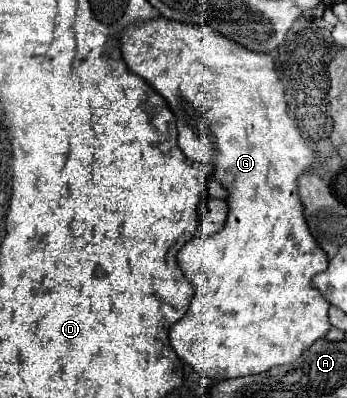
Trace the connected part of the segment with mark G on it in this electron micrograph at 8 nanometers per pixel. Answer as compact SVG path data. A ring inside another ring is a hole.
M157 16L155 20L145 20L145 22L137 22L137 24L129 24L127 28L123 28L123 32L119 34L119 48L123 52L123 58L129 66L131 72L139 74L155 92L159 92L169 108L173 110L175 118L177 118L177 130L179 130L179 148L183 150L183 154L187 158L199 160L199 162L207 162L215 166L215 178L229 190L229 216L227 216L227 224L209 238L195 238L191 242L187 242L181 252L179 252L179 262L183 268L183 274L187 276L187 280L193 284L193 300L191 306L187 310L187 314L175 322L169 328L169 342L171 348L175 350L175 354L189 366L193 366L197 372L201 372L205 378L209 380L227 380L227 378L239 378L239 376L249 376L249 374L261 374L273 366L281 366L281 364L289 364L295 358L299 358L315 340L323 338L331 324L327 318L327 310L329 304L327 300L323 300L323 296L311 288L311 280L315 274L323 272L329 264L327 254L317 246L315 238L311 236L305 216L303 216L303 206L301 200L297 196L297 178L299 174L303 174L305 170L309 170L311 162L313 162L313 150L305 144L305 140L301 138L297 126L293 124L293 120L287 114L287 102L285 102L285 92L283 92L283 84L277 78L275 66L273 66L273 58L271 54L257 54L251 52L243 46L239 46L237 42L221 36L219 32L215 32L209 26L203 24L183 24L183 22L175 22L175 20L167 20L163 16Z

